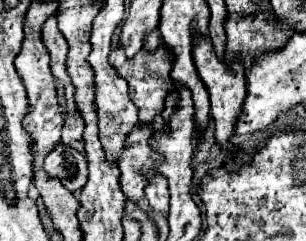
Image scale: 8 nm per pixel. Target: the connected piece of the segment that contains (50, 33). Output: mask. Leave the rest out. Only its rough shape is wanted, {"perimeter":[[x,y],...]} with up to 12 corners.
{"perimeter":[[51,16],[41,28],[41,40],[51,56],[53,76],[65,86],[69,124],[83,124],[73,84],[65,70],[67,40]]}

